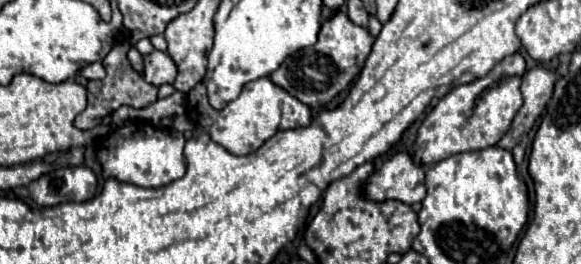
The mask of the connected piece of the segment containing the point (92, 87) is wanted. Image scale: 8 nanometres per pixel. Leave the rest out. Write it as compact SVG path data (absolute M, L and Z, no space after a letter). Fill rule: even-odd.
M118 43L118 45L114 45L114 47L110 49L110 53L104 57L102 65L104 65L104 69L106 69L106 77L104 77L104 81L100 79L100 81L88 81L88 83L86 83L86 89L88 89L88 105L86 105L86 109L74 119L74 127L86 131L86 129L96 127L102 117L110 115L112 111L116 111L116 109L122 107L122 105L130 105L130 107L134 107L134 109L144 109L144 107L148 107L148 105L152 105L152 103L156 101L158 89L152 87L150 83L144 83L142 75L132 69L126 53L128 53L128 45L126 45L126 43Z

